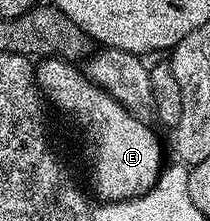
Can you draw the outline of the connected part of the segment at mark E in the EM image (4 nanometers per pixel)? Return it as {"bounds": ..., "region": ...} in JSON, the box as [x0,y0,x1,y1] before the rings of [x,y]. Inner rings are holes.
{"bounds":[36,58,164,202],"region":[[[43,58],[36,66],[36,81],[47,103],[53,109],[55,106],[68,121],[74,122],[75,128],[82,133],[86,150],[90,153],[90,182],[99,194],[99,199],[102,202],[119,202],[148,192],[164,169],[162,146],[158,143],[153,128],[146,126],[150,124],[127,111],[113,96],[91,81],[79,67],[77,70],[74,66],[77,65],[73,61],[64,58]]]}

